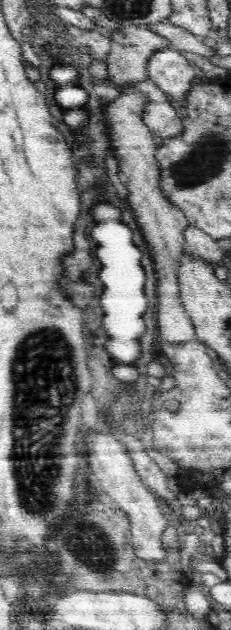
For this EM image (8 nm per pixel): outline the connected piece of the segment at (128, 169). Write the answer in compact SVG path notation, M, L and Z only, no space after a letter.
M138 88L124 90L122 96L106 106L106 118L109 120L109 138L113 152L120 158L120 175L128 189L126 197L132 204L133 216L144 232L144 240L154 248L154 266L156 266L156 292L158 292L157 334L163 345L176 345L195 339L194 323L182 305L179 291L180 258L184 256L185 230L189 226L182 210L169 204L159 194L160 172L155 160L157 146L154 144L152 131L140 118L142 110L146 110L146 94Z

